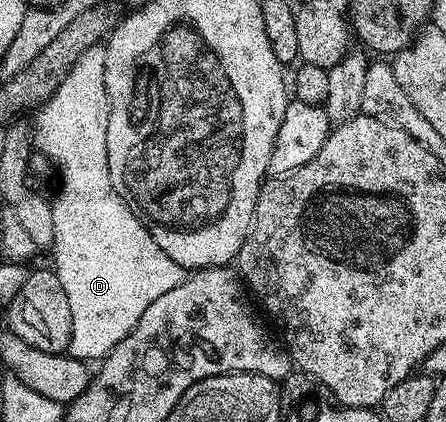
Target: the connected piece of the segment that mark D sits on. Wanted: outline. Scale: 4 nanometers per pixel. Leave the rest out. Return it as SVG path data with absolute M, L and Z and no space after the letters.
M98 44L87 48L83 56L80 56L79 60L75 61L74 67L67 73L66 79L59 84L58 90L44 102L44 105L36 111L35 115L37 115L35 138L38 143L41 141L41 146L39 146L40 153L47 155L51 159L56 173L59 175L59 186L61 182L61 191L58 192L57 198L54 197L52 199L54 242L51 247L51 254L53 254L53 263L51 263L51 266L59 276L59 284L63 284L63 292L67 292L67 304L71 304L71 340L69 341L67 353L70 358L79 358L82 360L94 360L93 358L97 358L96 360L104 360L137 327L139 324L139 316L143 316L143 312L147 312L147 308L151 308L151 304L155 304L155 300L159 300L159 296L163 296L163 292L171 292L171 288L179 285L187 276L187 271L184 266L175 264L175 260L171 260L171 256L167 256L167 252L163 252L163 248L159 248L159 244L155 244L151 232L135 213L134 207L130 206L125 199L117 195L115 188L111 184L111 176L107 168L109 97L107 96L107 88L105 87L104 45Z

